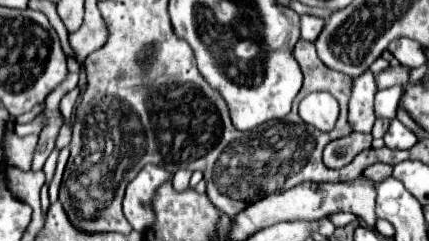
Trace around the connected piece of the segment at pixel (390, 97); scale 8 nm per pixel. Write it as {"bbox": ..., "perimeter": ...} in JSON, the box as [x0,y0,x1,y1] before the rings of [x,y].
{"bbox":[375,87,401,119],"perimeter":[[[389,87],[385,91],[377,91],[375,95],[375,115],[393,119],[397,113],[397,103],[401,99],[401,87]]]}

